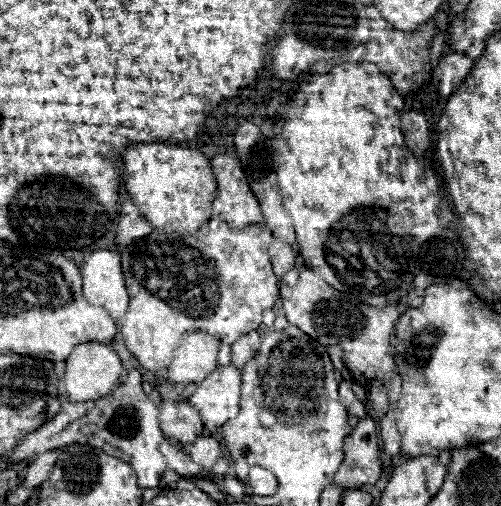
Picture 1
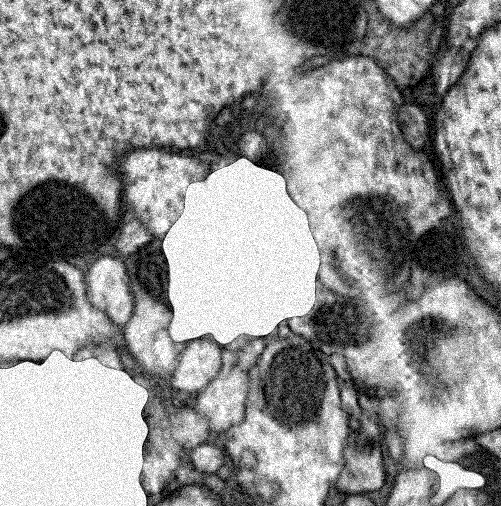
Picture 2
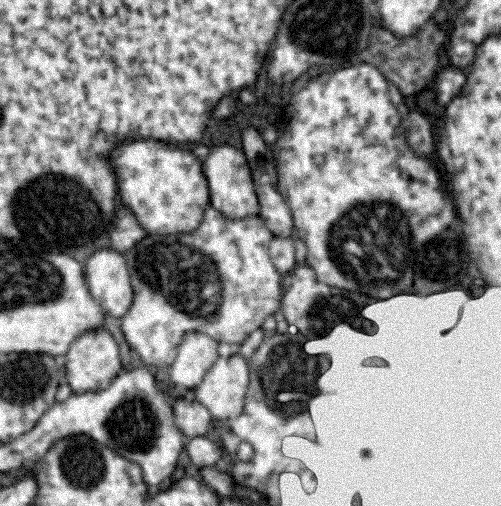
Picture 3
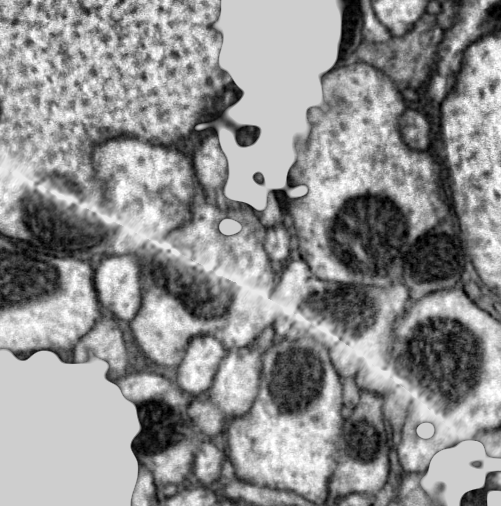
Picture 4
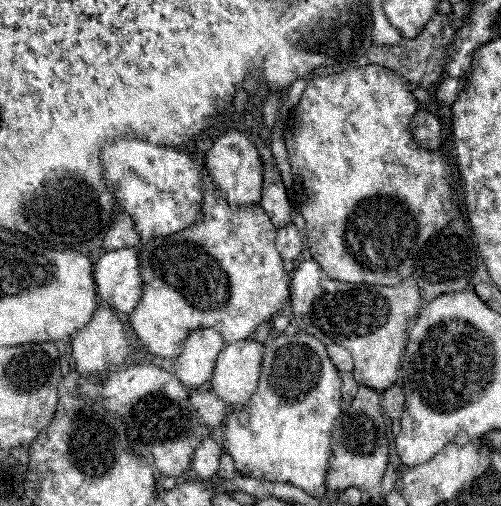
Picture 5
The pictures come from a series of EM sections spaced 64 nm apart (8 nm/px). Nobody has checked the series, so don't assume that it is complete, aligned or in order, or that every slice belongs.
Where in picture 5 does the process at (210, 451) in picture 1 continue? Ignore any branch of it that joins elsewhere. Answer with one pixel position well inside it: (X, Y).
(206, 463)

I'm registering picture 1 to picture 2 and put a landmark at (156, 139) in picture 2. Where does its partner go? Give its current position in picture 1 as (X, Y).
(153, 132)

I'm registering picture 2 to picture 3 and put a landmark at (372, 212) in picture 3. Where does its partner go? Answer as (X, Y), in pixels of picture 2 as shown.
(369, 205)

